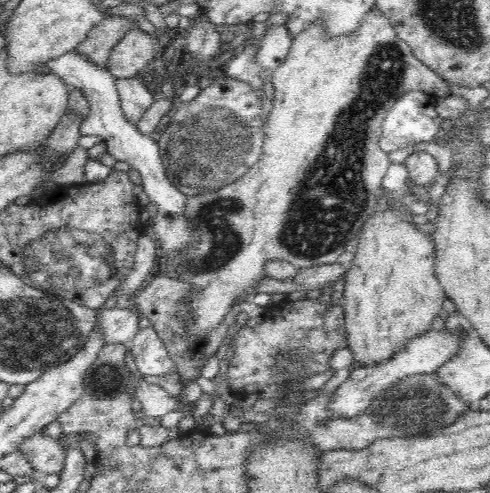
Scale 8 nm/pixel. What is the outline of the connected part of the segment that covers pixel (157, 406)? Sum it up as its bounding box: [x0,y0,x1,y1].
[134,379,182,422]

